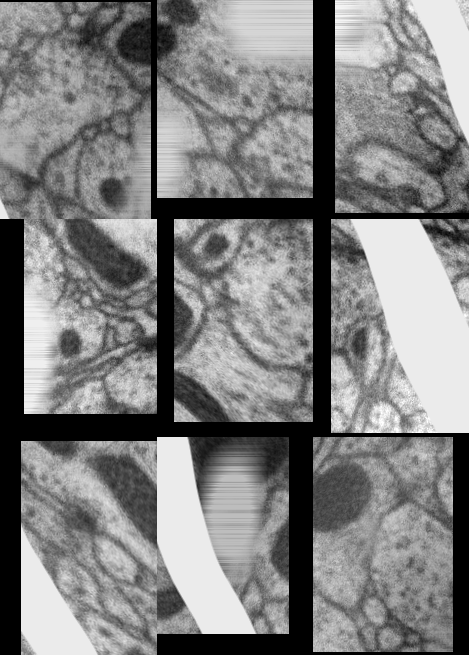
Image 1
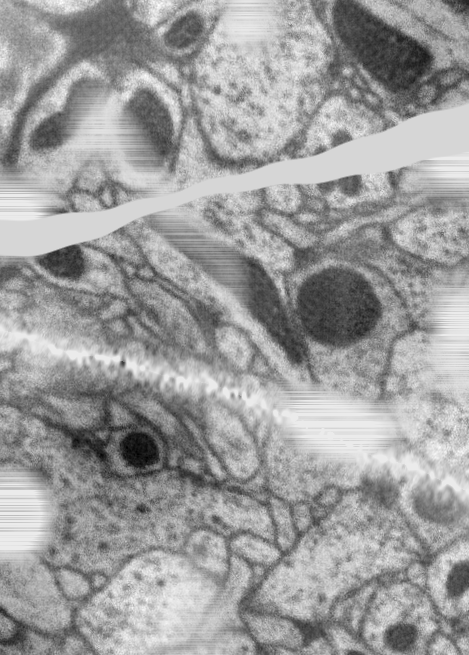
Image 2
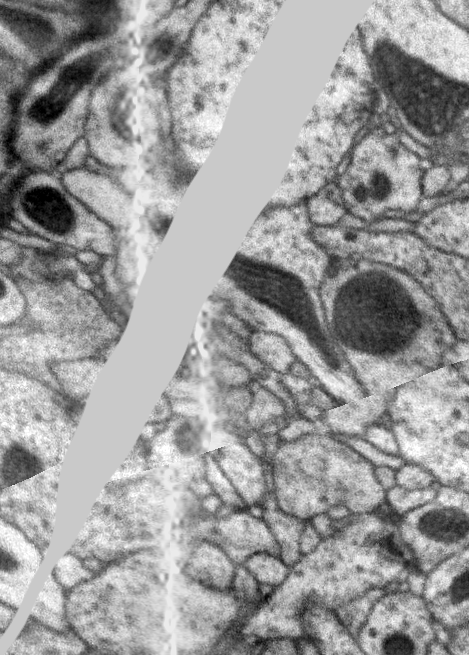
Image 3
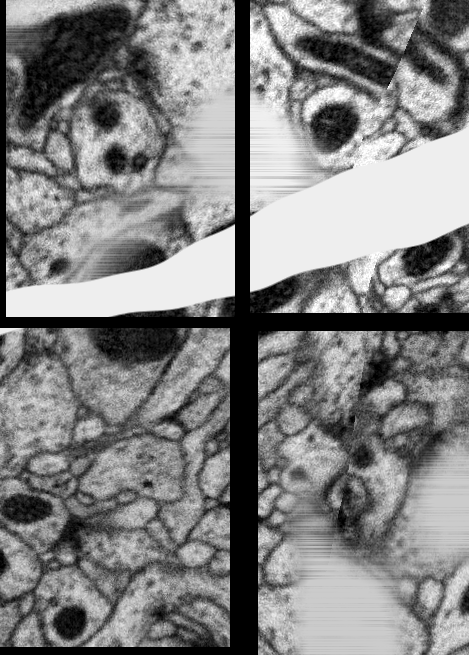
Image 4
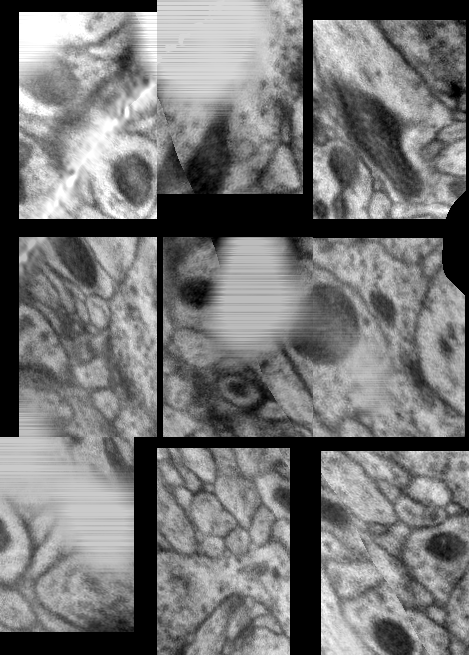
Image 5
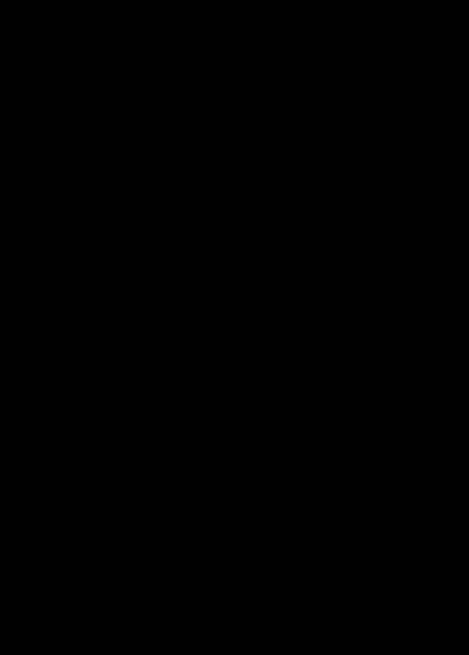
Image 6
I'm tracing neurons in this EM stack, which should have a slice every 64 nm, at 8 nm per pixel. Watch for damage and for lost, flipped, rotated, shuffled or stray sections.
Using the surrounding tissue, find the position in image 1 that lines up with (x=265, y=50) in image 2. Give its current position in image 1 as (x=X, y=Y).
(x=293, y=262)

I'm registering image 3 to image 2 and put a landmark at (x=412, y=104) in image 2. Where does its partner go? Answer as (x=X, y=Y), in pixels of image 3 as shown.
(x=446, y=141)

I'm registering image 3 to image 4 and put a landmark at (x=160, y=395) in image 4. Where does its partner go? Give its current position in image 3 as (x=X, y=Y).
(x=353, y=385)

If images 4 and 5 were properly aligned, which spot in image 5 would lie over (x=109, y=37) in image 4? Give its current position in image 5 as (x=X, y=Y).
(x=340, y=96)

